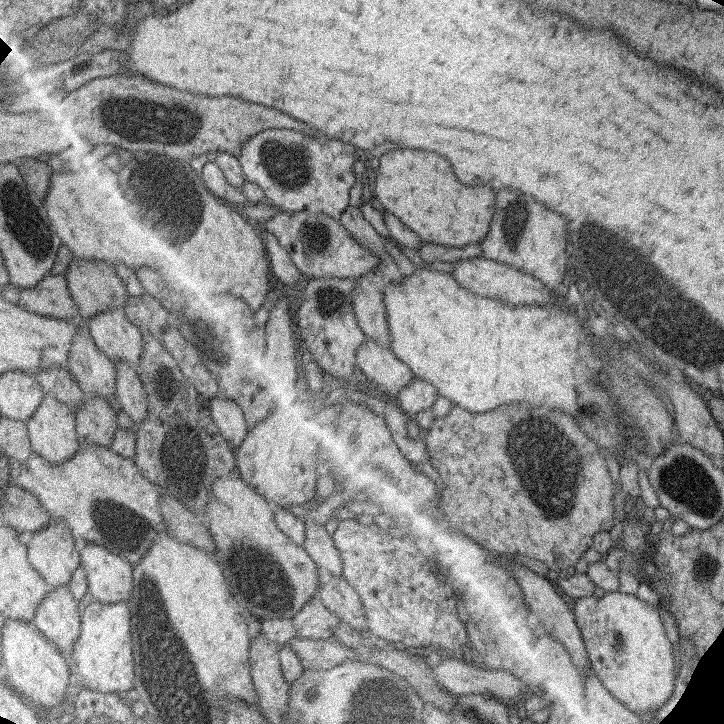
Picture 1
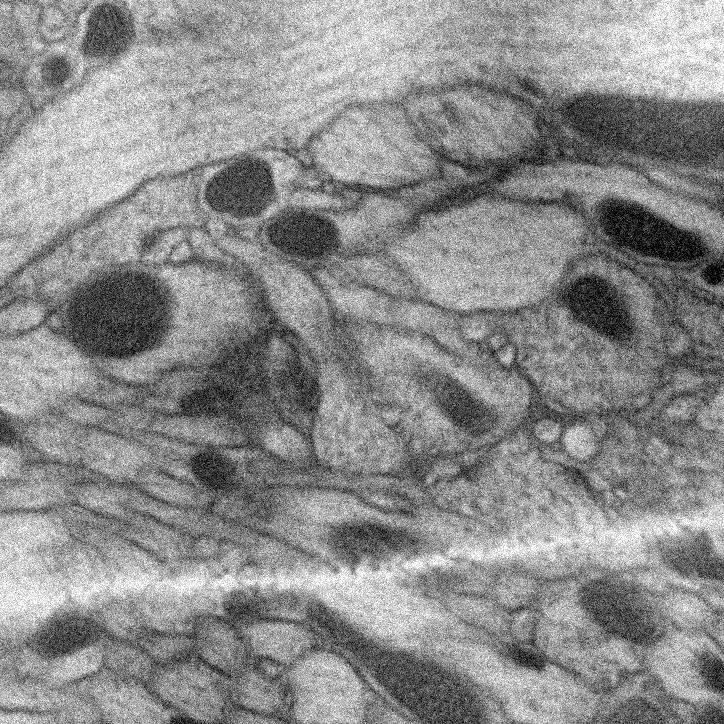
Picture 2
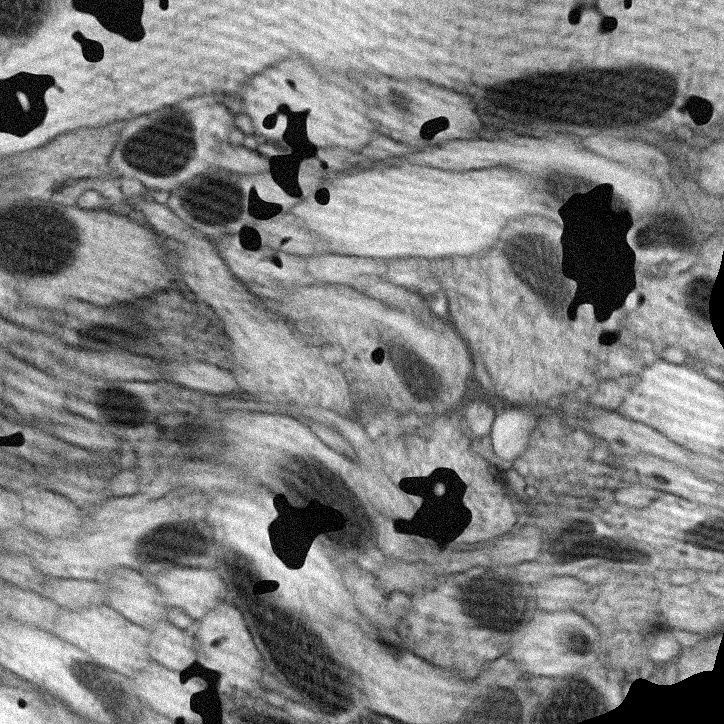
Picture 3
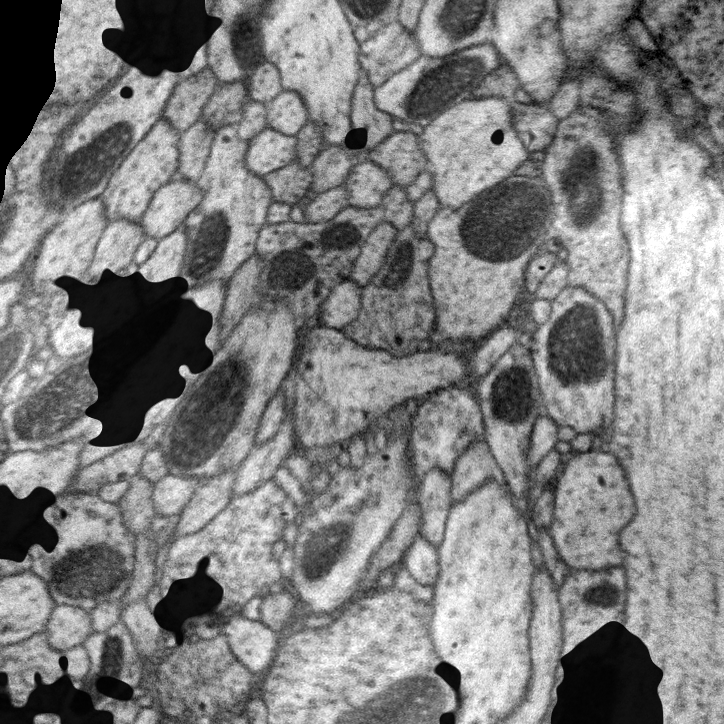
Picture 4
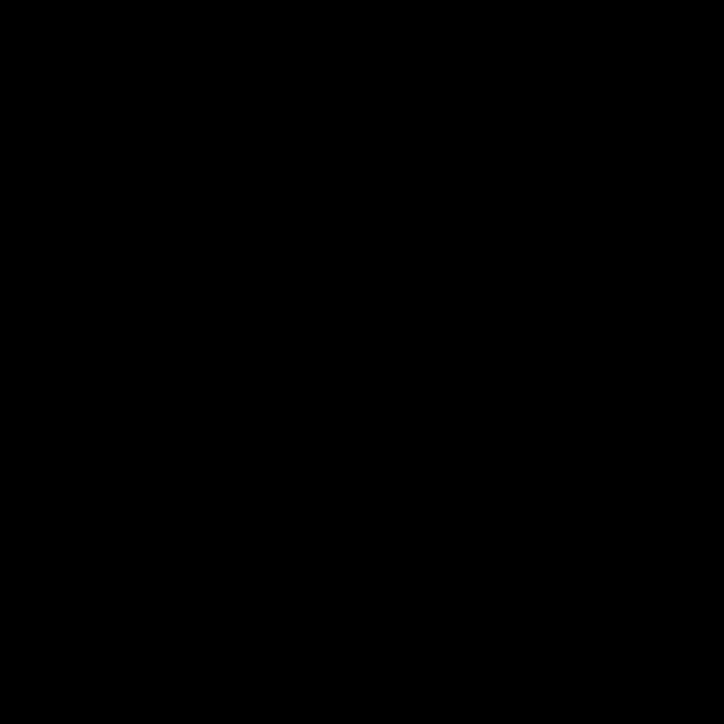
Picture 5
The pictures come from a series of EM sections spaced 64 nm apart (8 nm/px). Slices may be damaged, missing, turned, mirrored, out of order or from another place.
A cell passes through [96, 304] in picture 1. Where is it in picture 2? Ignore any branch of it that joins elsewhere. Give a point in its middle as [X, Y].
[55, 437]

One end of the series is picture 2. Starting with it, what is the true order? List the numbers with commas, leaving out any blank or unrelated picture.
2, 3, 4, 1

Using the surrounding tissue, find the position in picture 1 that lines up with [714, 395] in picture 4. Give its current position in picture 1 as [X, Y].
[358, 40]

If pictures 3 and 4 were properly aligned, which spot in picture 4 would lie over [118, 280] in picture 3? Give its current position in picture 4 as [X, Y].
[450, 282]

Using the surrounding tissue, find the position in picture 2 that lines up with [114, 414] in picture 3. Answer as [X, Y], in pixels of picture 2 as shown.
[211, 478]

